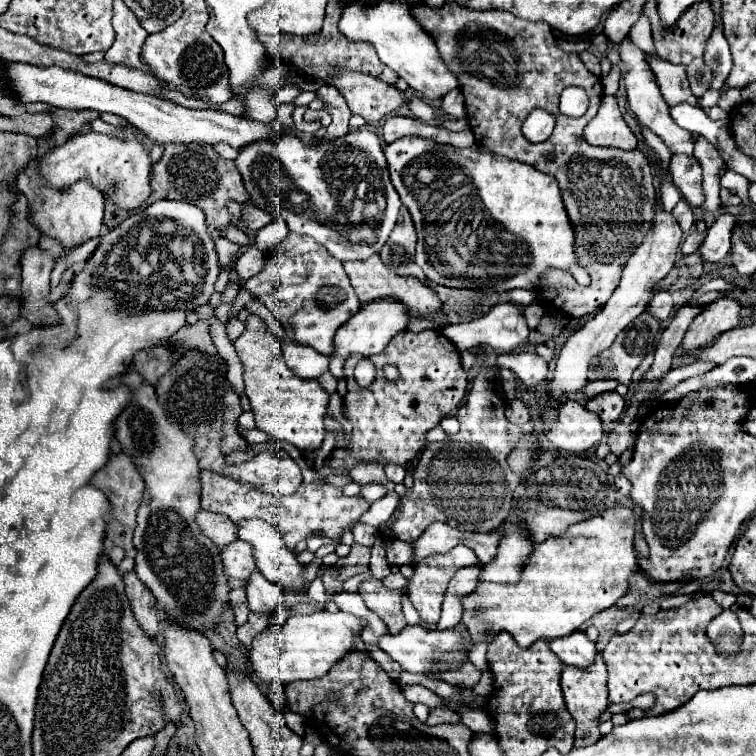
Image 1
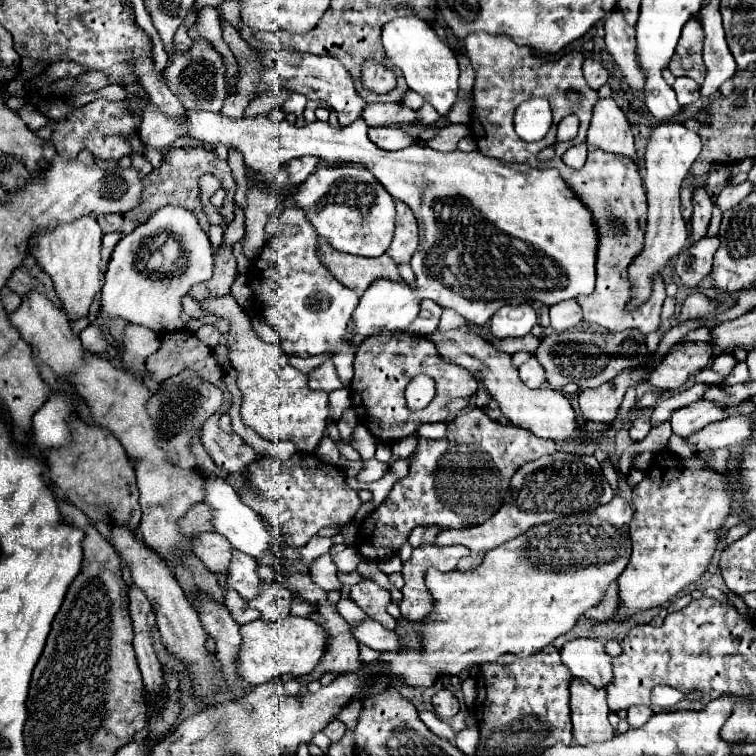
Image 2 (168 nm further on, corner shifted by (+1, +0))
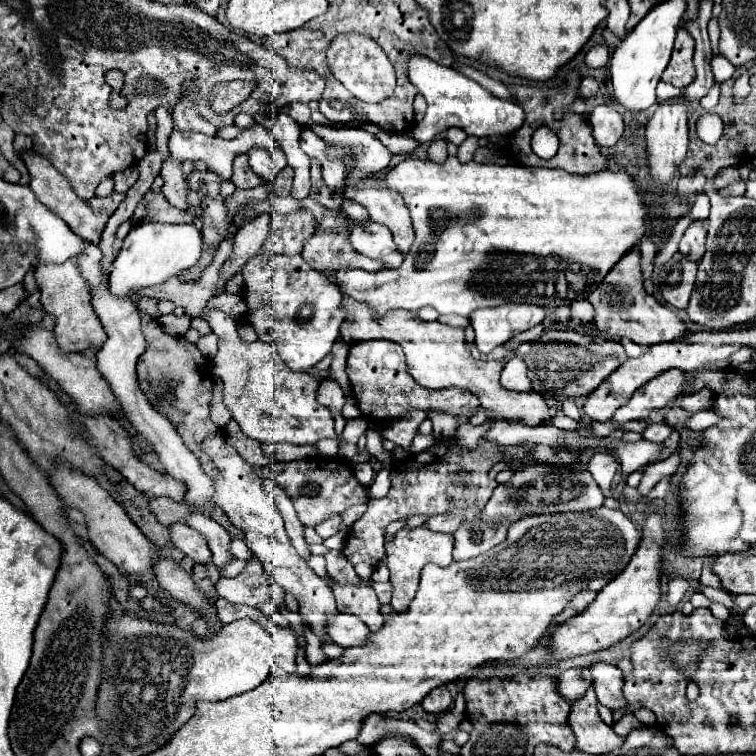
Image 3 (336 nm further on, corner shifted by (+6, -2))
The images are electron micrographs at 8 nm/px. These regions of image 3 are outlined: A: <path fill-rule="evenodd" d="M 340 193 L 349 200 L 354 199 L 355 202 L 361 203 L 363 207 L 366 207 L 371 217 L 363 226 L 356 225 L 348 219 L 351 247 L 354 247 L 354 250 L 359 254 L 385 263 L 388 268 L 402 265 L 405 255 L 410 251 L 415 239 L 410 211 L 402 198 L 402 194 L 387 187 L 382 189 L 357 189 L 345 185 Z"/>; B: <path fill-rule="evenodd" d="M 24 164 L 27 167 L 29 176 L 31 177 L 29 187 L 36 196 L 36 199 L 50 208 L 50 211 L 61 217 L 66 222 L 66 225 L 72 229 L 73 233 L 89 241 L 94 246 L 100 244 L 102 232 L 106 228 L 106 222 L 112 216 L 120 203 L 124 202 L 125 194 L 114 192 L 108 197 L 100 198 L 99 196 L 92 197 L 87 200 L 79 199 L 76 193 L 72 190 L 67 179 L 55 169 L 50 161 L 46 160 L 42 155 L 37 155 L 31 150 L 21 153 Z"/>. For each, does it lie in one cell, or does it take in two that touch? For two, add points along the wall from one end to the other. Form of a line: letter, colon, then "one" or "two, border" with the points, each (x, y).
A: two, border (370, 219), (379, 222), (389, 230), (394, 244), (404, 255)
B: one

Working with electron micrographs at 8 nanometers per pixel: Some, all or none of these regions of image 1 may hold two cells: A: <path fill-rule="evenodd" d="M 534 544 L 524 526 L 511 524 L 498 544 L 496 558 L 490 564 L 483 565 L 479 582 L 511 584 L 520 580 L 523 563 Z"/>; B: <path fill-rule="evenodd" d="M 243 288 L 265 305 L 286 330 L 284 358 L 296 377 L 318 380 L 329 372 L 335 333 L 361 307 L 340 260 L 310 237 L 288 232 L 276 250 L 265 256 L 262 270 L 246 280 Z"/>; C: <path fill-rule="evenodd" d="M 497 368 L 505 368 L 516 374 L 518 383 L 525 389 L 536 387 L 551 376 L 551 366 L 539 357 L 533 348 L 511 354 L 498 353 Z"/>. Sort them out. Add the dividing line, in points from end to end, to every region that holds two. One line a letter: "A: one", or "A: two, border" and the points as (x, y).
A: one
B: two, border (286, 334), (294, 343), (314, 348), (318, 352), (330, 357)
C: one

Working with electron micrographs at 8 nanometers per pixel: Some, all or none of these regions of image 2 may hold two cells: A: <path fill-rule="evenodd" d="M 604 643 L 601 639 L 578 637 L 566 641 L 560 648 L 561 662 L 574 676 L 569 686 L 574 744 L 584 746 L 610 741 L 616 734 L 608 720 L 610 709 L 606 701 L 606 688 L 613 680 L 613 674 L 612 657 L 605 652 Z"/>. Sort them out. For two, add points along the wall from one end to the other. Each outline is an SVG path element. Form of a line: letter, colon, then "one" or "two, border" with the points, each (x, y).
A: two, border (574, 678), (583, 678), (596, 687), (605, 688)

